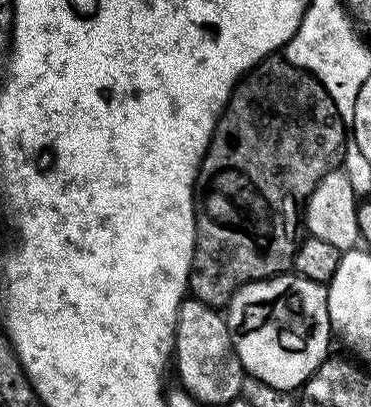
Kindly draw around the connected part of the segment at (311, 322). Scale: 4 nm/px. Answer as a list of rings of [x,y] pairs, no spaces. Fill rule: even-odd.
[[[284,272],[240,285],[236,290],[239,291],[231,302],[235,314],[228,313],[226,320],[232,346],[240,351],[251,349],[251,359],[245,362],[250,377],[252,374],[260,378],[275,390],[295,390],[303,381],[306,383],[324,365],[327,345],[333,339],[327,307],[328,287],[300,278],[294,272]]]

